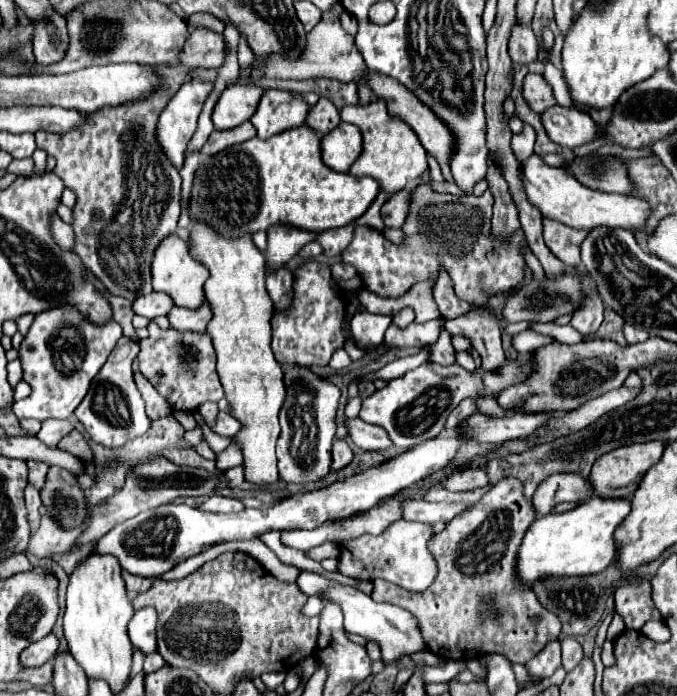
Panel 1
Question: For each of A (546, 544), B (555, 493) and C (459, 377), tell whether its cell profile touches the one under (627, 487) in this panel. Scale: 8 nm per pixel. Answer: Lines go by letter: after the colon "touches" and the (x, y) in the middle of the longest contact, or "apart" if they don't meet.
A: touches (611, 497)
B: touches (592, 485)
C: apart

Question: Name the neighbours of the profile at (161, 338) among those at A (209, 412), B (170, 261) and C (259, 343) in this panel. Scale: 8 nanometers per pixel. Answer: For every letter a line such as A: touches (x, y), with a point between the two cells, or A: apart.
A: touches (206, 401)
B: apart
C: touches (216, 363)

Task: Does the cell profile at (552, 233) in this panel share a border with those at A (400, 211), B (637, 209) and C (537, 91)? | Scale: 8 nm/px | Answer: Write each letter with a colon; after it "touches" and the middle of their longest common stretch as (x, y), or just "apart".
A: apart
B: touches (567, 224)
C: apart

